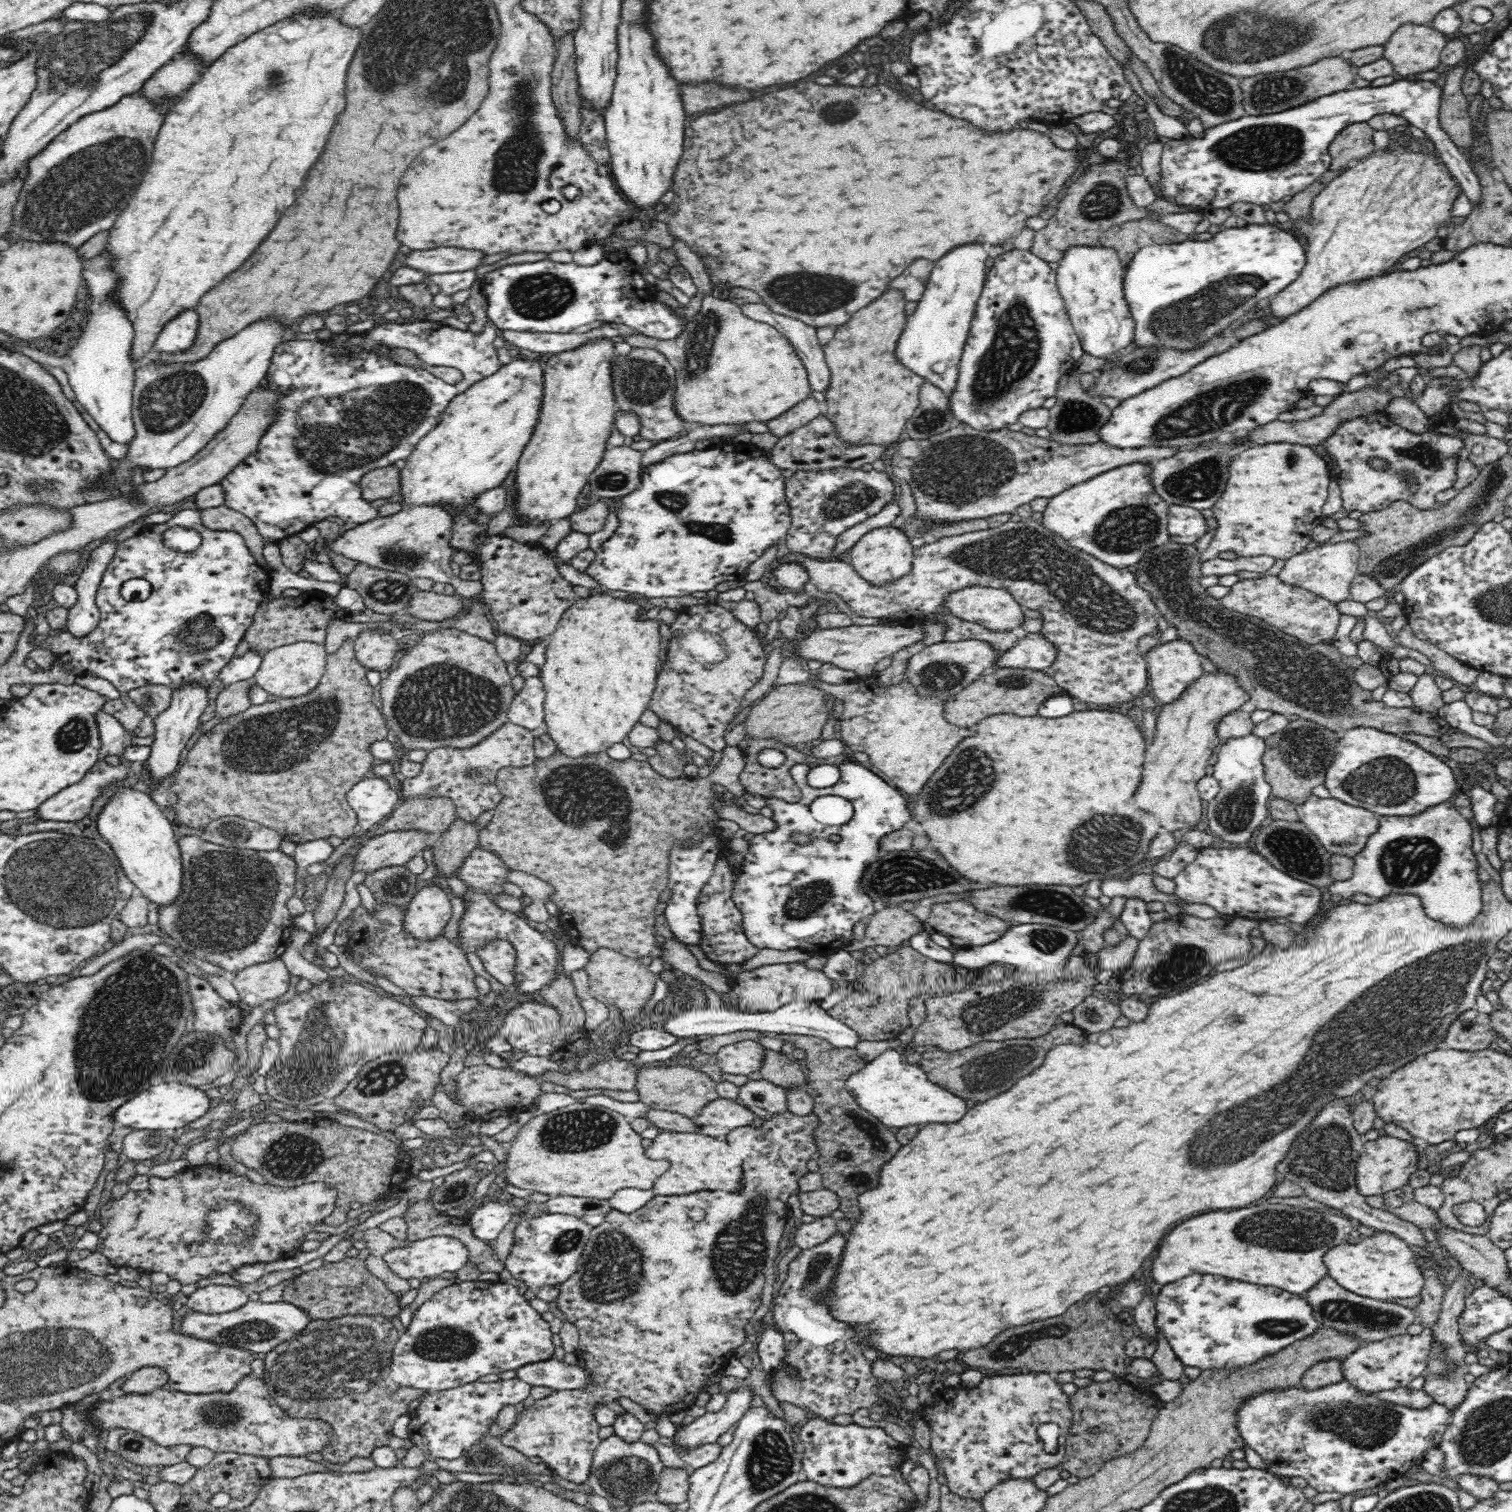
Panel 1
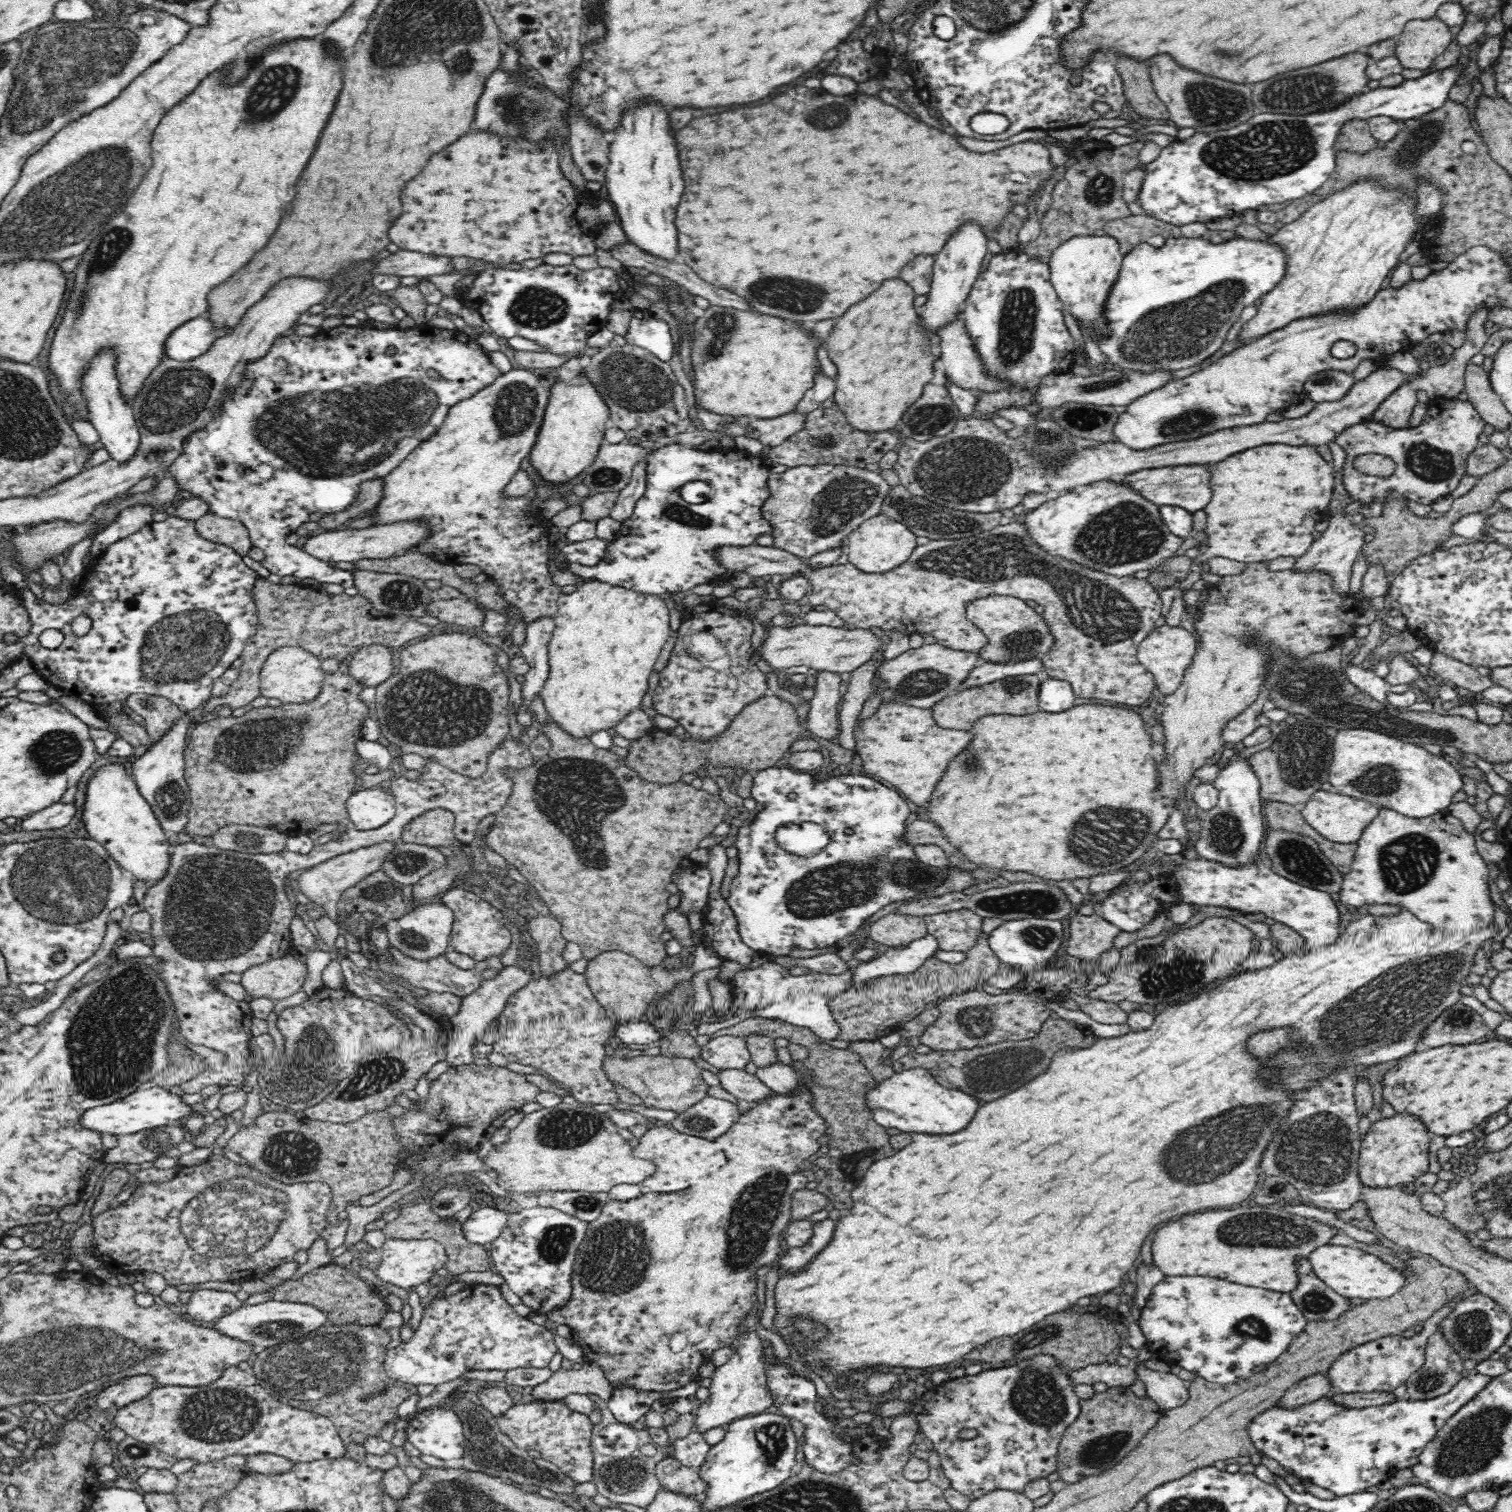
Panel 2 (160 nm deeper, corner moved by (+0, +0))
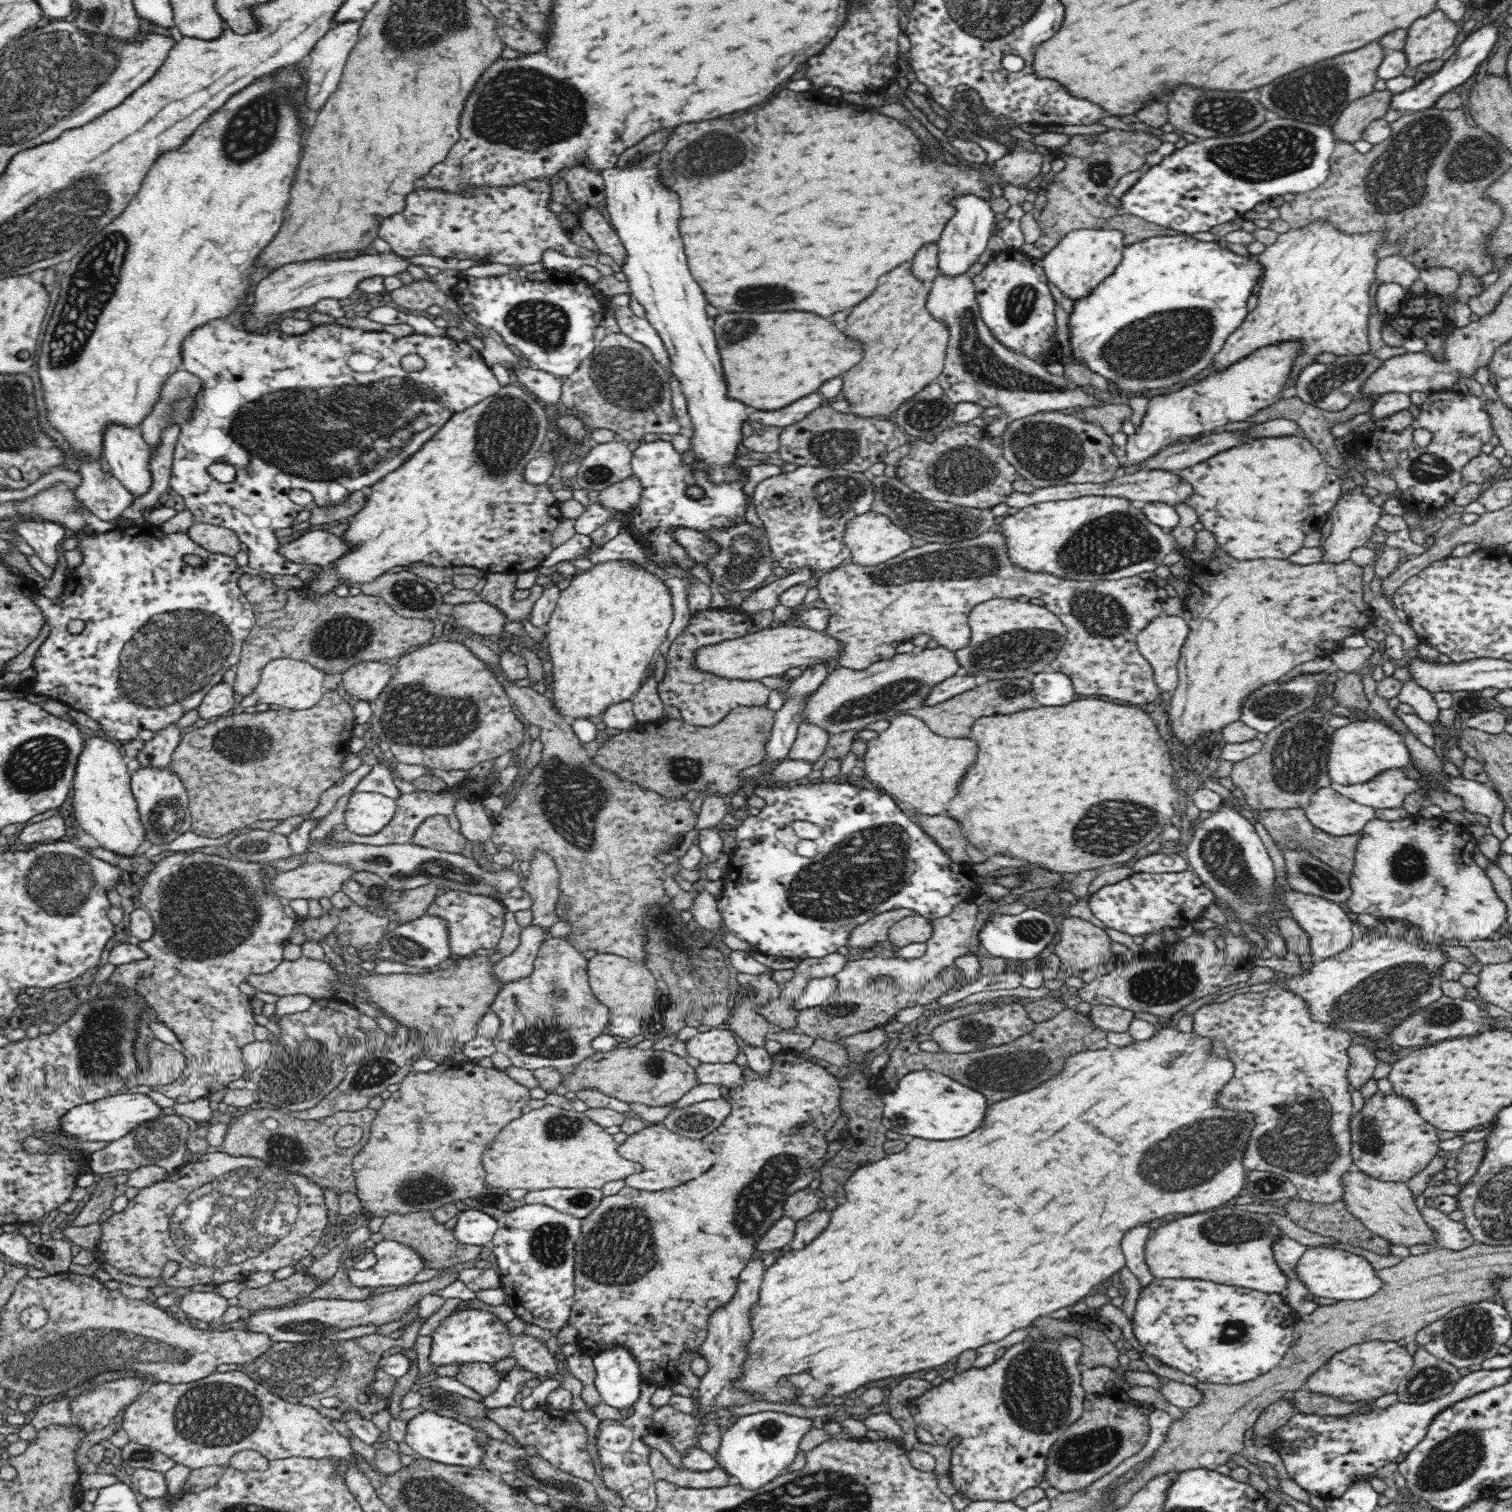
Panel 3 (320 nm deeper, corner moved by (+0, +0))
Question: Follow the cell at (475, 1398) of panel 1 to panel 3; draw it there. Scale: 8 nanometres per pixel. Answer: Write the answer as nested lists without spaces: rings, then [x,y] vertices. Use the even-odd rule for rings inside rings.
[[[424,1410],[406,1422],[408,1427],[404,1440],[422,1458],[443,1465],[482,1468],[481,1460],[485,1446],[492,1440],[490,1436],[480,1434],[468,1424],[462,1424],[454,1418],[441,1416],[430,1410]]]

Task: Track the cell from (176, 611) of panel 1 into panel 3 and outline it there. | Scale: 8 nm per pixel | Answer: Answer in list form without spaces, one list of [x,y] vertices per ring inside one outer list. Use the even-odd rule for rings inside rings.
[[[134,524],[126,528],[115,528],[114,530],[100,531],[92,530],[89,527],[82,528],[78,532],[72,532],[78,537],[77,550],[82,554],[81,563],[72,568],[66,576],[64,591],[58,598],[50,599],[43,595],[34,595],[35,602],[43,610],[45,620],[50,622],[50,634],[46,637],[42,645],[35,652],[33,668],[36,671],[34,680],[23,681],[15,688],[8,690],[11,693],[22,693],[46,696],[69,705],[74,710],[80,710],[88,714],[102,726],[107,732],[106,737],[119,744],[138,739],[141,730],[150,730],[154,733],[165,729],[180,720],[186,712],[194,710],[200,706],[203,698],[208,694],[216,684],[223,680],[223,674],[226,670],[234,668],[242,654],[243,642],[252,630],[255,624],[254,611],[252,605],[242,594],[242,589],[238,587],[238,578],[242,576],[242,571],[238,568],[238,563],[234,557],[223,556],[222,554],[213,554],[202,549],[195,544],[187,533],[166,534],[162,529],[154,524],[143,525]],[[192,554],[202,557],[206,561],[205,567],[195,568],[187,565],[182,560],[182,556]],[[70,622],[82,622],[84,630],[82,632],[71,633],[68,630]]]

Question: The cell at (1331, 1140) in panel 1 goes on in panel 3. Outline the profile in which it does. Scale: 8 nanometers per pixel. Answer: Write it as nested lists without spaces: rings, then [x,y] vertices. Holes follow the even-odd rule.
[[[1280,987],[1234,994],[1223,1002],[1201,1006],[1192,1017],[1192,1033],[1210,1038],[1212,1052],[1234,1063],[1234,1076],[1216,1094],[1214,1107],[1250,1113],[1254,1119],[1255,1126],[1250,1130],[1244,1148],[1244,1170],[1286,1176],[1297,1188],[1297,1198],[1306,1202],[1330,1204],[1342,1201],[1342,1174],[1358,1169],[1350,1154],[1353,1104],[1348,1092],[1350,1059],[1346,1048],[1352,1044],[1352,1035],[1342,1027],[1314,1021],[1308,1003],[1295,992]]]

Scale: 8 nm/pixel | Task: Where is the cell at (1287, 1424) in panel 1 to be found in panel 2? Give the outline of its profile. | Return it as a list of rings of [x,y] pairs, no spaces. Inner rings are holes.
[[[1474,1371],[1467,1378],[1462,1378],[1450,1392],[1436,1398],[1418,1401],[1400,1400],[1364,1409],[1337,1406],[1324,1397],[1306,1406],[1300,1406],[1296,1410],[1281,1410],[1275,1406],[1259,1414],[1250,1422],[1248,1433],[1254,1447],[1261,1454],[1274,1458],[1301,1480],[1326,1488],[1334,1492],[1336,1497],[1357,1494],[1366,1491],[1370,1486],[1377,1486],[1380,1482],[1392,1478],[1398,1470],[1409,1468],[1411,1465],[1408,1460],[1418,1457],[1422,1448],[1426,1447],[1445,1426],[1446,1420],[1480,1394],[1490,1382],[1492,1382],[1490,1376]]]

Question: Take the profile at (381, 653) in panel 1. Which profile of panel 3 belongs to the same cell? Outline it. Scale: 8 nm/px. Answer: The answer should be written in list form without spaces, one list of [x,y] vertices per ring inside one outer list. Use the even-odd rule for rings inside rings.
[[[361,662],[342,673],[342,686],[352,702],[371,702],[380,696],[392,680],[392,670],[385,662]]]

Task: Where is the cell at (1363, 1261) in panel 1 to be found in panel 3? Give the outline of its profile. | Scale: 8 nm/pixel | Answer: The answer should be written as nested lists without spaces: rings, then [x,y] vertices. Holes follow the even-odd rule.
[[[1307,1247],[1294,1268],[1294,1277],[1306,1287],[1308,1293],[1336,1301],[1370,1298],[1382,1288],[1382,1281],[1376,1277],[1376,1271],[1366,1258],[1338,1248]]]

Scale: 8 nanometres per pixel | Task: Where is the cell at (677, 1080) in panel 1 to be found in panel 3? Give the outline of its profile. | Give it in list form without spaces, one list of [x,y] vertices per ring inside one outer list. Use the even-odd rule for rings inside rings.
[[[635,1045],[606,1053],[594,1052],[582,1062],[576,1062],[570,1074],[562,1074],[560,1082],[570,1092],[596,1089],[629,1105],[638,1103],[648,1106],[666,1106],[670,1102],[677,1102],[698,1083],[694,1068],[682,1057],[672,1051],[653,1048],[642,1050]]]

